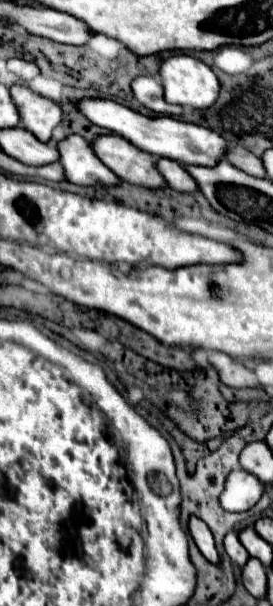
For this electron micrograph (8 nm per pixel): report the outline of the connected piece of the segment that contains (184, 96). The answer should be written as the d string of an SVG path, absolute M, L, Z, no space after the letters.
M190 55L168 57L160 65L160 75L168 103L208 109L218 99L220 83L214 71Z

